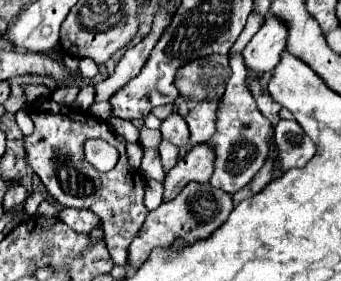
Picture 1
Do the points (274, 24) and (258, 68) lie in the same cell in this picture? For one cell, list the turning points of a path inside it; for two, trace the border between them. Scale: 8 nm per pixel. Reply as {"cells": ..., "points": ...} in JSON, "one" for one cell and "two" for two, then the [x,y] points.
{"cells":"one","points":[[263,46]]}

